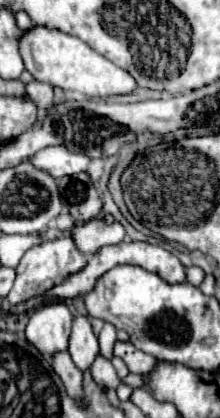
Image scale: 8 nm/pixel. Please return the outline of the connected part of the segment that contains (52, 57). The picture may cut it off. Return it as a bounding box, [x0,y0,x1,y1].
[18,26,136,96]

